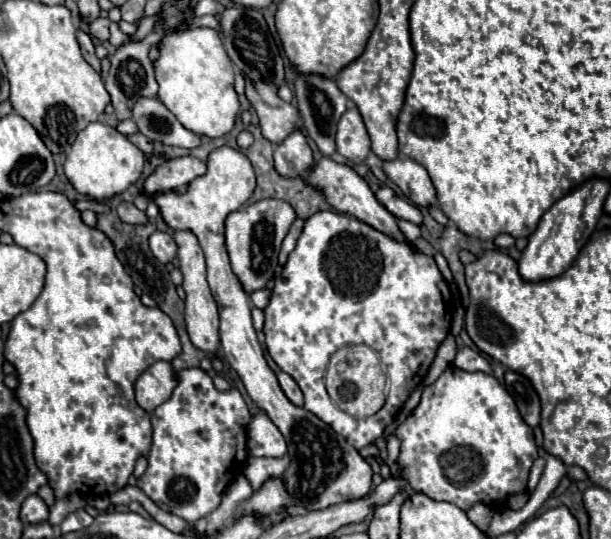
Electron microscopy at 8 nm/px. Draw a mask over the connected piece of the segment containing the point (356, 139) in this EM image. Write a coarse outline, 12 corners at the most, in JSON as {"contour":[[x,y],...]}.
{"contour":[[356,107],[338,123],[336,151],[354,163],[370,153]]}

